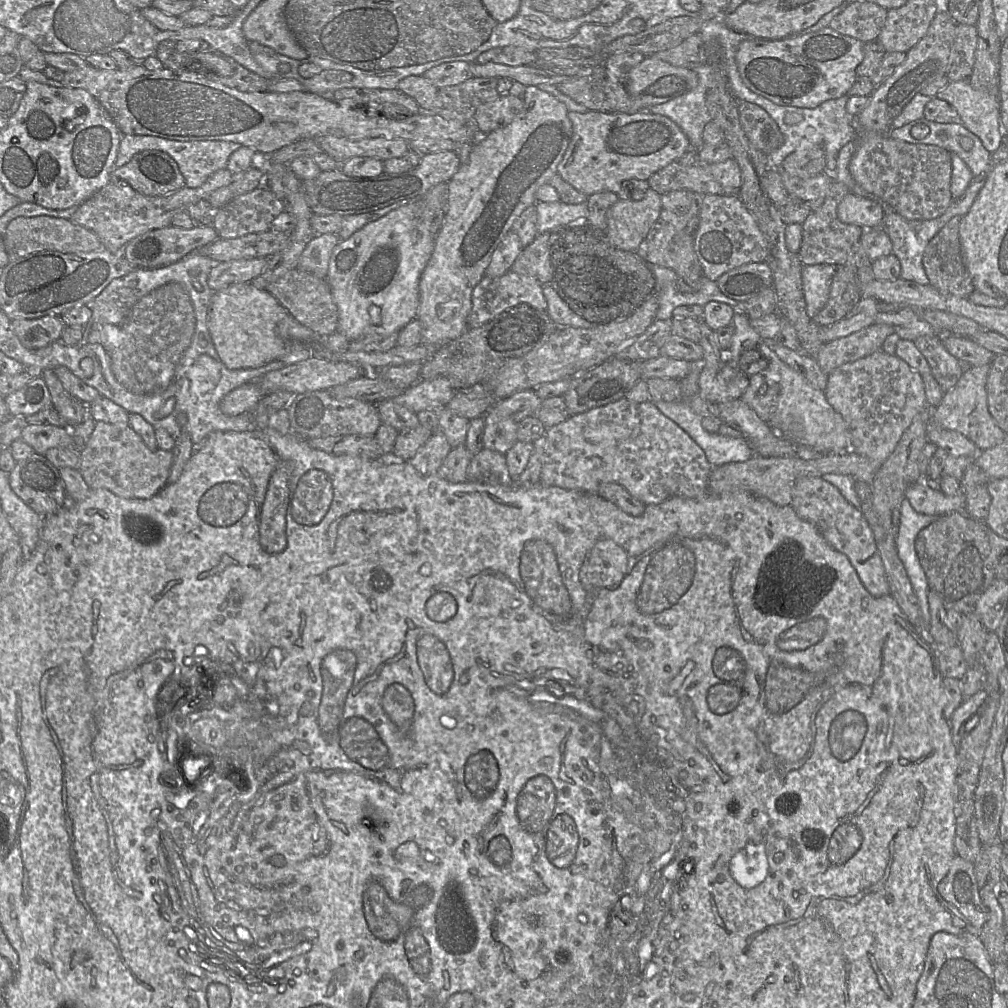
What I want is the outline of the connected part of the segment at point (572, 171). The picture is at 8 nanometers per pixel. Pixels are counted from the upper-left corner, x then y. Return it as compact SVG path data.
M587 110L585 113L569 111L568 117L572 123L573 135L557 167L557 174L588 197L605 191L617 193L622 183L627 180L648 180L652 174L681 157L691 148L689 139L681 128L663 115Z

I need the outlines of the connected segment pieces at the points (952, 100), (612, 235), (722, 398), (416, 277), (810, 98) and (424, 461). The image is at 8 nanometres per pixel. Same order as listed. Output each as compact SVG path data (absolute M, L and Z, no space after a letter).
M969 79L949 82L935 97L957 110L963 125L981 140L991 154L998 149L1004 136L999 97L975 89Z
M648 188L644 193L634 193L633 199L619 199L606 213L606 239L620 250L636 251L658 219L660 210L661 195L652 188Z
M725 359L717 373L711 373L701 365L698 386L702 399L718 404L740 399L749 386L749 377Z
M413 198L380 219L366 224L349 238L339 240L331 253L326 277L338 309L336 331L349 341L370 334L388 336L399 332L416 318L420 278L433 252L436 235L432 232L431 215L424 206L423 198Z
M828 26L816 32L799 33L785 39L745 40L738 46L736 63L744 84L754 93L780 106L813 109L848 93L858 77L856 68L864 58L863 46L861 41L840 34Z
M442 431L432 433L428 441L409 459L418 474L427 477L439 474L440 468L452 447Z

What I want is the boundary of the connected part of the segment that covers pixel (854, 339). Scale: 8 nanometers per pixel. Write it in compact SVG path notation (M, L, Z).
M872 324L846 337L825 342L815 359L821 371L828 375L837 367L882 350L885 339L894 333L887 324Z

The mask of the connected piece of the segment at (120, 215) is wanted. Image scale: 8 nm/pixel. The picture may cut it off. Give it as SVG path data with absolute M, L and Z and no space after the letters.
M227 169L214 172L198 188L186 186L163 196L145 196L129 185L108 183L92 197L78 206L70 221L94 232L100 239L104 249L112 253L120 253L122 248L132 239L152 230L171 225L173 217L200 200L207 200L215 190L229 186L233 174Z

